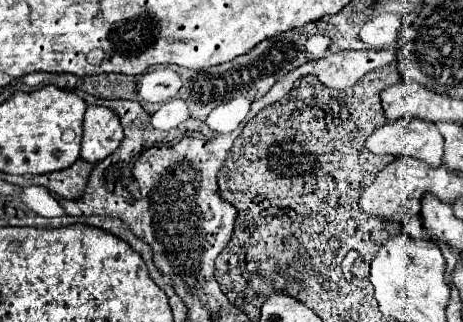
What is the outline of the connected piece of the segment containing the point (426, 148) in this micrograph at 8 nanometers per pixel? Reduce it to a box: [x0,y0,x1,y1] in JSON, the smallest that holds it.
[365,117,443,167]

